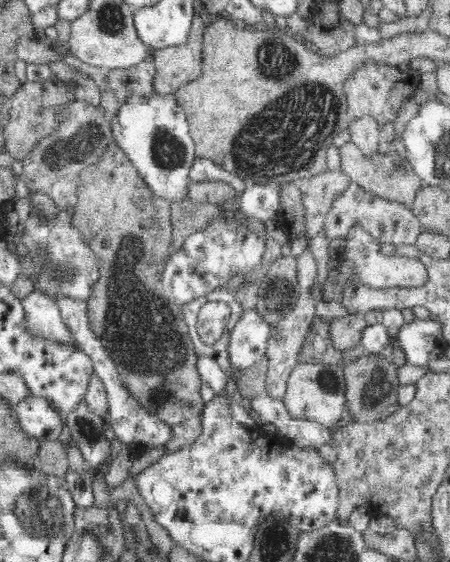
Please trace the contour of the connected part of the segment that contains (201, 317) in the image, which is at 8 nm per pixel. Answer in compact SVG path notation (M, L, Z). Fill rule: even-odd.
M210 301L196 311L196 331L201 341L214 344L224 335L224 329L230 320L228 304Z

